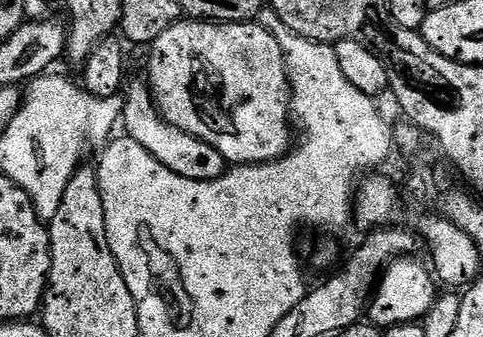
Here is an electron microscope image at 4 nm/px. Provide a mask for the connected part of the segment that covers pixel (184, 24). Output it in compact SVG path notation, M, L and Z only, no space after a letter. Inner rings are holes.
M183 18L181 23L172 25L172 29L164 29L164 33L149 44L148 51L150 64L146 71L150 74L150 94L154 96L154 106L167 123L204 141L209 147L215 147L230 165L270 163L291 150L290 78L280 41L276 41L261 23L204 23L200 19ZM206 95L215 95L218 103L206 99ZM217 107L222 110L222 115L214 116Z

